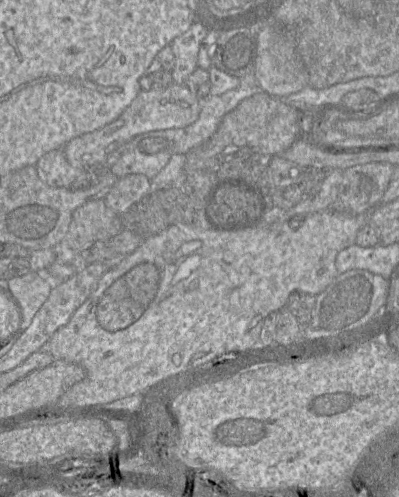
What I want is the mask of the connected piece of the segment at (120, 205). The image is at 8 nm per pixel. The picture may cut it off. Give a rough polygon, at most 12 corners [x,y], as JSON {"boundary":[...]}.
{"boundary":[[129,175],[111,189],[105,204],[127,212],[153,190],[151,179]]}

